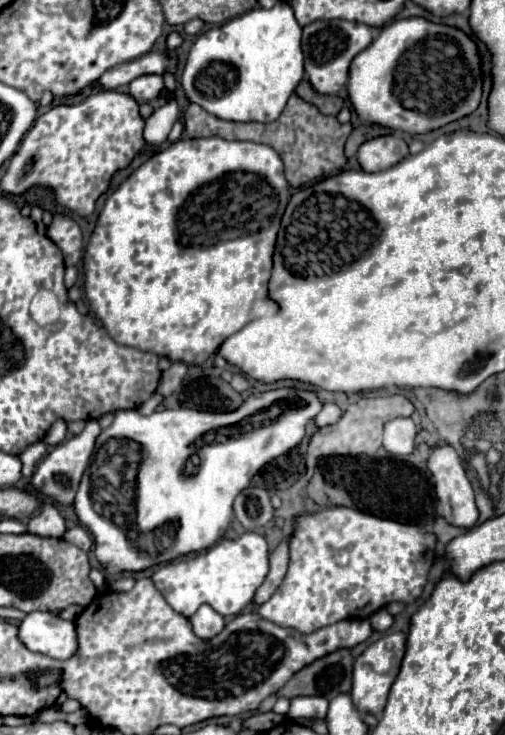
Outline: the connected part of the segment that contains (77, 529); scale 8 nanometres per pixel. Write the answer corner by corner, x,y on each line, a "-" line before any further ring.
74,526
74,528
70,528
70,530
64,534
64,540
70,542
70,544
74,544
74,546
78,546
78,548
82,548
82,550
86,550
86,552
92,548
92,538
90,538
90,534
86,532
84,526

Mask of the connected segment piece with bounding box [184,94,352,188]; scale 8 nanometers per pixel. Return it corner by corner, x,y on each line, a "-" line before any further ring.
292,94
284,112
280,114
280,118
276,122
268,122
268,124
226,122
226,120
214,118
206,110
202,110
202,106
198,106
198,104
190,104
184,112
184,128
190,138
220,136
226,140
252,140
252,142
260,142
260,144
274,148
284,162
286,180
292,188
302,188
308,182
322,178
322,174
326,174
326,176
338,174
348,162
348,158
344,154
344,144
352,132
350,122
340,124
334,116
324,116
314,104
304,102
298,94

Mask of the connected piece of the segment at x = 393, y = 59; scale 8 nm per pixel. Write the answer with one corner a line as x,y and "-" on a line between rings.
402,18
384,26
378,38
358,54
350,66
348,96
354,104
356,114
366,124
382,124
392,130
410,134
426,134
442,128
454,120
472,114
482,98
482,58
476,42
460,28
434,24
426,18

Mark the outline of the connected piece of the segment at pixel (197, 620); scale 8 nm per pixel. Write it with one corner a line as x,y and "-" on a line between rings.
204,604
190,616
190,624
192,624
192,630
198,638
210,640
210,638
214,638
216,634
222,632
224,618
212,606

